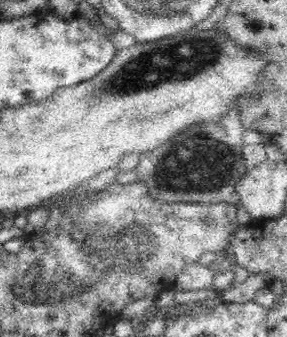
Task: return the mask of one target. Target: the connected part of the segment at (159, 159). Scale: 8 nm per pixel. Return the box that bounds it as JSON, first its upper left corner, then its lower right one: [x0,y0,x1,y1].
[136,106,247,205]

